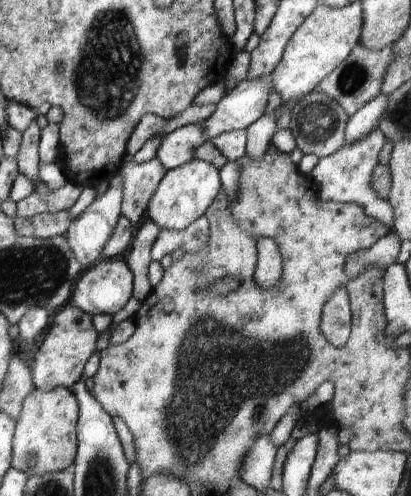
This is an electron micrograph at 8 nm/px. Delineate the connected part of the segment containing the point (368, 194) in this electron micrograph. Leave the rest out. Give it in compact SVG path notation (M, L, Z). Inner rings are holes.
M374 130L355 144L344 144L335 154L323 157L309 175L318 188L317 197L322 201L334 203L353 203L360 206L366 216L373 218L392 232L394 212L387 199L379 197L372 184L372 176L390 140L379 130Z

